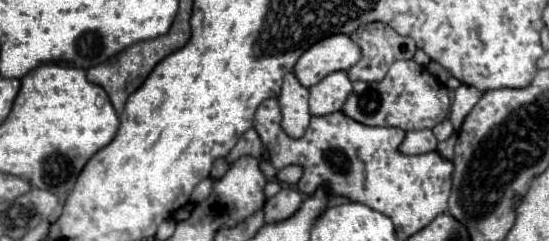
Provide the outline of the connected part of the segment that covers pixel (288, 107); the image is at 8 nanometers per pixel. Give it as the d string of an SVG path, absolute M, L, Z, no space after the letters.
M287 73L279 93L279 105L283 115L281 129L293 139L301 139L311 121L307 101L309 101L309 91L303 85L299 85L293 73Z

